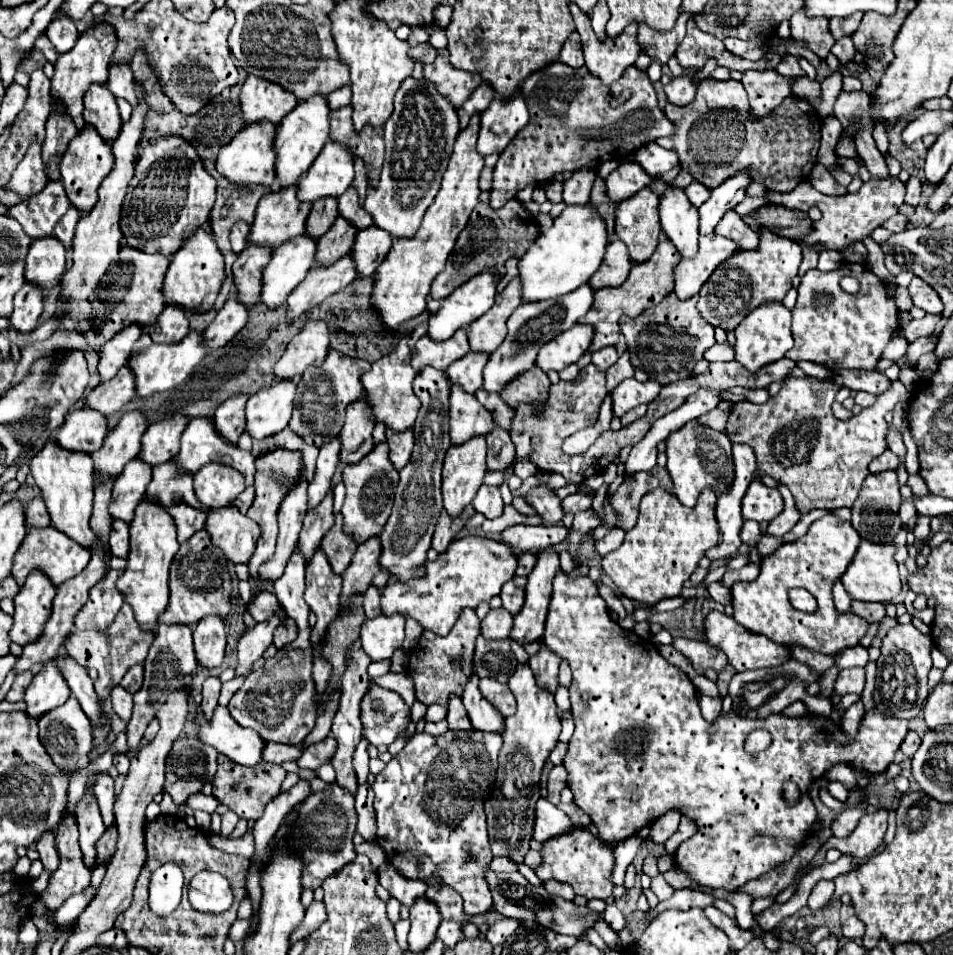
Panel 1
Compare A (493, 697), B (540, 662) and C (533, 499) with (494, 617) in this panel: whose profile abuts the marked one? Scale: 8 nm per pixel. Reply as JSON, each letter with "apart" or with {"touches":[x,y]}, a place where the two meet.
{"A":"apart","B":"apart","C":"apart"}

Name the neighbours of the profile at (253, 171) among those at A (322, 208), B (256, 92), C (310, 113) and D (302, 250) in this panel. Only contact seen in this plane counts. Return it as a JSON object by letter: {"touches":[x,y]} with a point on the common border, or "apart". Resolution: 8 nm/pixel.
{"A":"apart","B":{"touches":[262,121]},"C":{"touches":[275,158]},"D":"apart"}

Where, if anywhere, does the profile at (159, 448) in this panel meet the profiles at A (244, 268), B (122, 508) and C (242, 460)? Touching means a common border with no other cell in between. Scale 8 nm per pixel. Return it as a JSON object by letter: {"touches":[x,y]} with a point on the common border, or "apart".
{"A":"apart","B":{"touches":[144,462]},"C":{"touches":[180,439]}}

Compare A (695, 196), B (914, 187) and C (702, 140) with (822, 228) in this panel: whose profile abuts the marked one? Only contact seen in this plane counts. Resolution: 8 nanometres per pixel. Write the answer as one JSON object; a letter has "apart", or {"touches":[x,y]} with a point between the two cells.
{"A":"apart","B":{"touches":[905,192]},"C":{"touches":[783,192]}}

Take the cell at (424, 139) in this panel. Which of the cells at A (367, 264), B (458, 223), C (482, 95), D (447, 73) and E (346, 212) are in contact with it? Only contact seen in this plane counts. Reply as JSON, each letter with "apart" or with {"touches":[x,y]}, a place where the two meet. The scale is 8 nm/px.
{"A":{"touches":[384,229]},"B":{"touches":[435,194]},"C":{"touches":[458,119]},"D":{"touches":[440,93]},"E":{"touches":[368,214]}}

